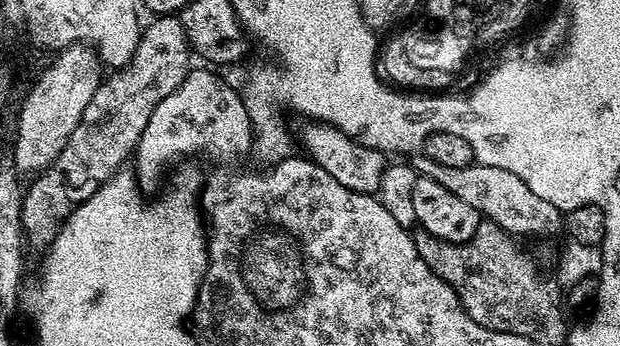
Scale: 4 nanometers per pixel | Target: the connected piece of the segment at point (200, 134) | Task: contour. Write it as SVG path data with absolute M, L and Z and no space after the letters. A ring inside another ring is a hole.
M190 70L184 81L180 81L180 85L176 85L176 89L172 89L172 93L168 93L168 97L164 97L156 109L152 109L152 117L148 117L148 125L144 125L144 133L132 156L132 171L137 184L143 190L156 186L162 174L166 170L169 172L179 162L177 159L181 155L207 151L218 159L234 159L245 151L249 152L252 128L246 105L245 98L239 92L237 95L212 72Z

